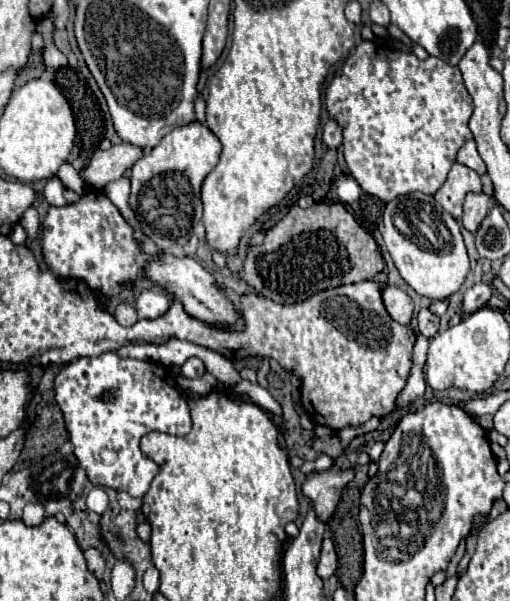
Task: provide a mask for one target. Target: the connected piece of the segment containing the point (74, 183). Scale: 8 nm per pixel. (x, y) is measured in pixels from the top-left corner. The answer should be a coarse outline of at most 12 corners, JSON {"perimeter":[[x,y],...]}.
{"perimeter":[[63,163],[57,177],[77,195],[85,193],[85,183],[71,163]]}

